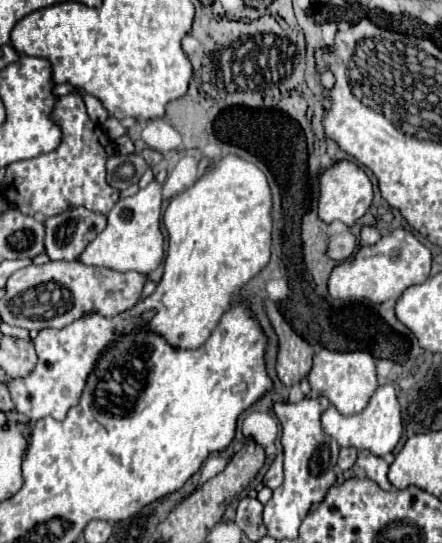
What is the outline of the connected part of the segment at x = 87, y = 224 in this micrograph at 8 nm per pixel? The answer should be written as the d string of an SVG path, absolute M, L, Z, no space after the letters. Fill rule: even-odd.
M74 207L46 219L46 253L50 259L78 261L82 251L106 227L106 217Z

